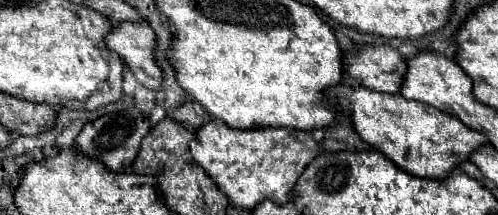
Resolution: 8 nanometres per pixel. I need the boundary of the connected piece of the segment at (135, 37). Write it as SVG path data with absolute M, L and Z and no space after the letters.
M119 22L113 26L111 34L105 38L107 42L107 48L121 54L125 58L125 64L127 68L123 73L123 93L131 95L135 91L135 86L141 84L149 90L161 90L163 86L163 72L161 68L157 66L155 58L153 58L153 52L155 52L155 46L157 46L157 36L155 32L151 30L149 24L137 24L137 22Z

